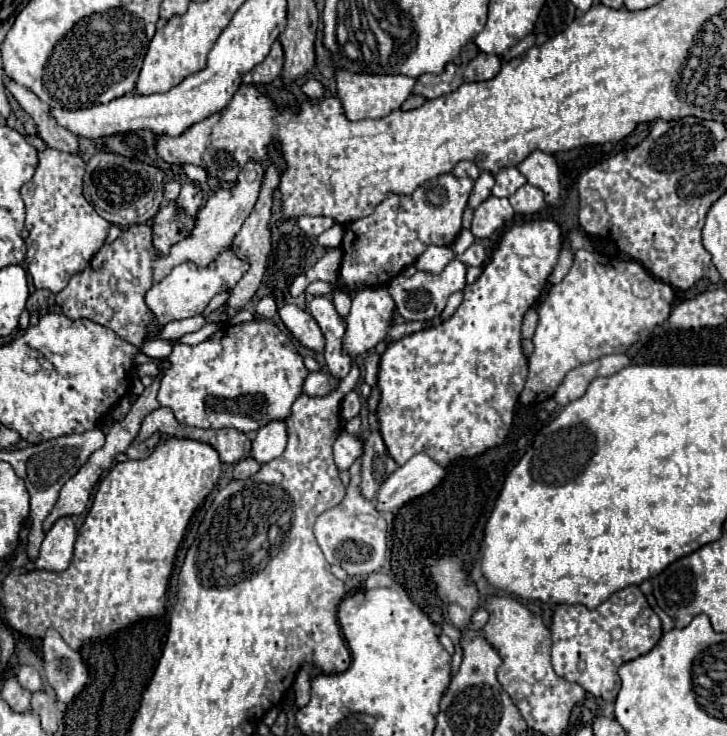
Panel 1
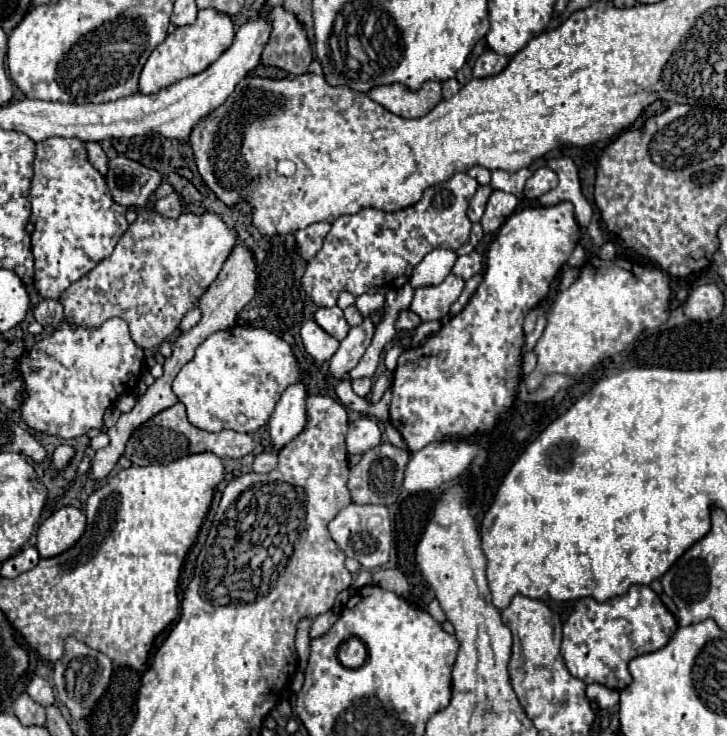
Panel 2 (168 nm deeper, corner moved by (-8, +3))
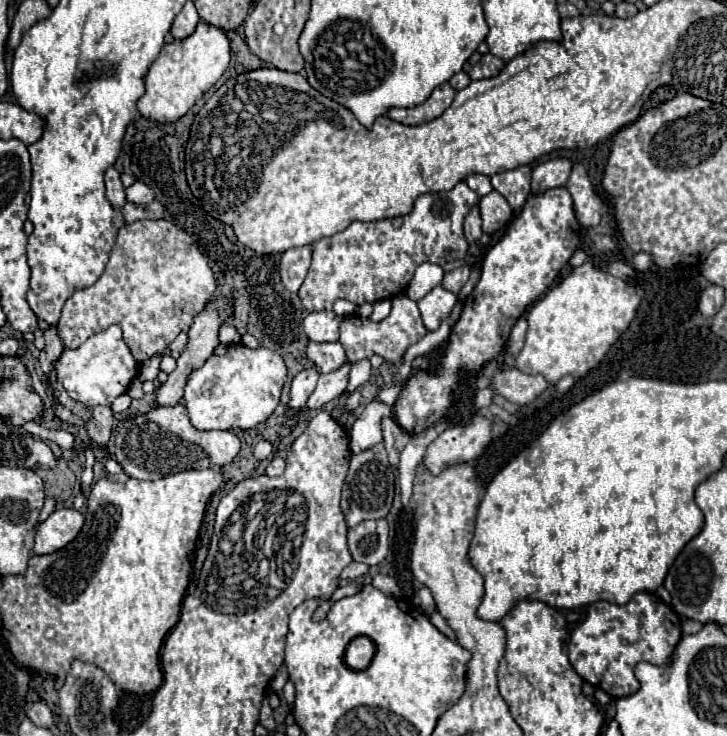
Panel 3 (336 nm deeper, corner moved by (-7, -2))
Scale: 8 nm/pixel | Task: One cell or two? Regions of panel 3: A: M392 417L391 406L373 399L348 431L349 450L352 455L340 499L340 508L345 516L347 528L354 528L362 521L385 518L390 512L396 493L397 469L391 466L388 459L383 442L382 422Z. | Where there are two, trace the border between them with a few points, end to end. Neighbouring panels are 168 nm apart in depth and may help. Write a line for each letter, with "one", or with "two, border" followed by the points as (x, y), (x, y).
A: two, border (382, 441), (367, 448), (352, 454)

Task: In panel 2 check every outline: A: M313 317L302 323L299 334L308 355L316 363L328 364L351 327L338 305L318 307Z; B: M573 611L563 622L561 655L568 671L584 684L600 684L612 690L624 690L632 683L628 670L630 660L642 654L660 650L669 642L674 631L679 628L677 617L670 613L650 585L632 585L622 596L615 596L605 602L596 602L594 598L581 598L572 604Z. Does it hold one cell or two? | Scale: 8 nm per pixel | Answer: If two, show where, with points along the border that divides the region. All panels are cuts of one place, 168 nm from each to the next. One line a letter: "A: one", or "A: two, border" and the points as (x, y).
A: two, border (313, 318), (327, 333), (339, 341)
B: one

